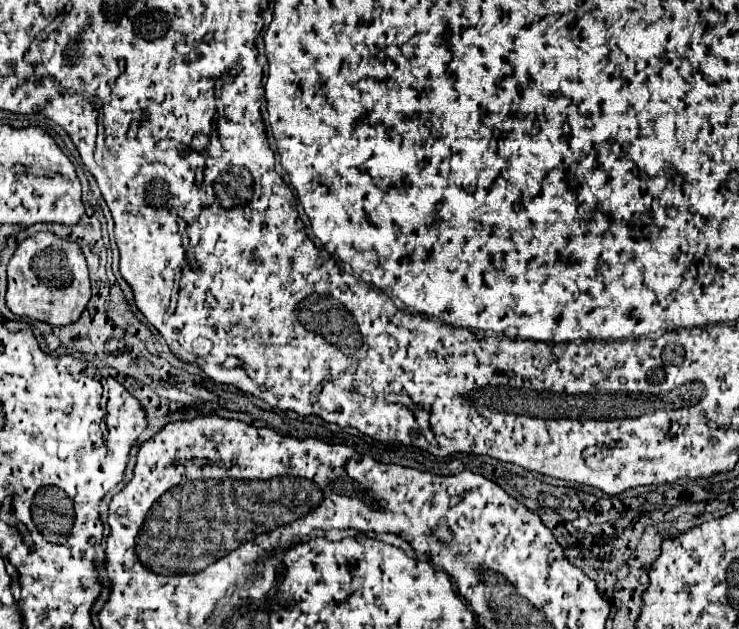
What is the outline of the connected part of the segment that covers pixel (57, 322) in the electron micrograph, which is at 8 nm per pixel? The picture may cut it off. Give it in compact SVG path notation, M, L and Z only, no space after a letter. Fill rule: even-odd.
M52 233L28 237L8 263L6 305L18 317L44 321L52 327L64 327L82 315L90 299L90 279L86 259L76 243Z

